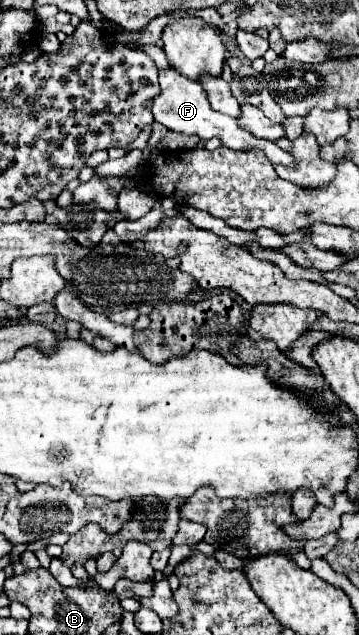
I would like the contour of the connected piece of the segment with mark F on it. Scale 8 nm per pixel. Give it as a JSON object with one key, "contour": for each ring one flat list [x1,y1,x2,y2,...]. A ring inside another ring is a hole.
{"contour":[[175,68,169,70,161,70,159,72,159,86,161,92,159,96,155,96,153,100,153,116,159,124,167,126,173,132,181,132,181,134,195,134,201,140,209,140,209,138,221,138,221,142,231,148,231,150,245,150,245,146,251,146,251,150,263,150,267,154,267,158,271,160,271,164,283,164,283,166,295,166,293,158,289,152,281,150,279,146,275,146,271,140,263,140,263,138,255,138,251,132,243,130,237,124,237,118,231,118,227,114,219,114,209,106,207,100,207,92,203,90,199,80,191,80,183,74,179,74]]}

